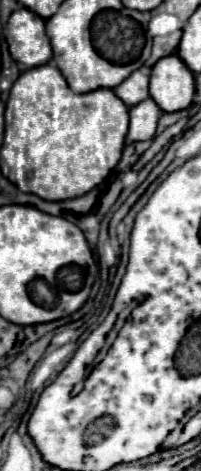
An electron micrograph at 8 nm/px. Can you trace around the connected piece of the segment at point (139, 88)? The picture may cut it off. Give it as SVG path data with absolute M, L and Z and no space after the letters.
M142 66L140 70L134 70L120 86L116 86L114 92L126 106L136 106L136 102L148 98L148 80L148 68Z

